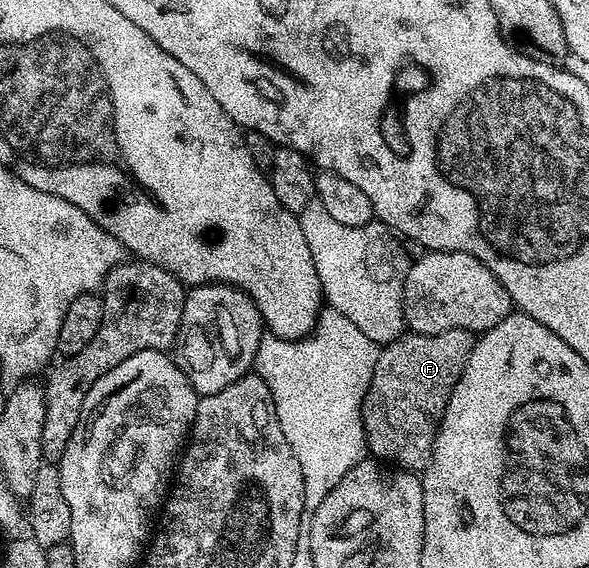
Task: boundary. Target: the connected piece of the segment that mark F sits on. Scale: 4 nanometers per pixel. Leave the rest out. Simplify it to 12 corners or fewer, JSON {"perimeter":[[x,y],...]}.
{"perimeter":[[406,331],[378,351],[365,446],[424,473],[474,333]]}

